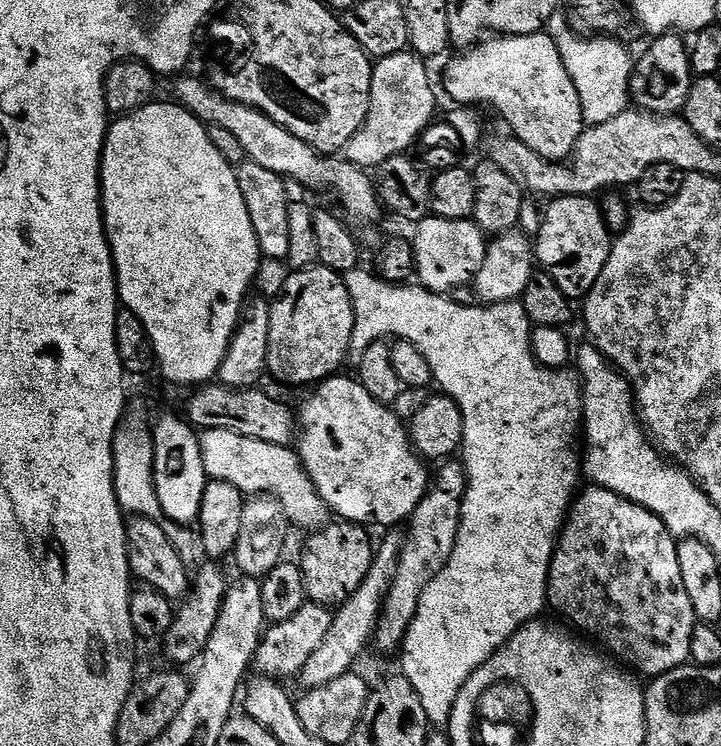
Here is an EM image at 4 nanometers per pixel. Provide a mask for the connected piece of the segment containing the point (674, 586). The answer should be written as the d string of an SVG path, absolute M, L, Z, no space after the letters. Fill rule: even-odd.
M585 488L584 493L581 491L575 497L552 554L552 564L548 567L547 603L647 678L687 665L690 640L698 621L689 595L682 590L676 544L663 523L648 509L606 489Z

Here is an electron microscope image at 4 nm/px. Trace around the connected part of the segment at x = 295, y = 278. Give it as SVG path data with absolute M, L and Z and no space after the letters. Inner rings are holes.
M309 266L293 271L284 284L284 297L272 300L269 314L267 371L284 384L315 386L339 373L350 346L354 314L343 303L328 304L324 296L346 297L341 273L333 268Z

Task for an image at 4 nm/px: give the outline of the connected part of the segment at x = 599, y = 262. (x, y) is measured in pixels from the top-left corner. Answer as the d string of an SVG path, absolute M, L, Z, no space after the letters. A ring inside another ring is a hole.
M558 196L544 212L544 221L536 232L534 260L539 271L552 280L569 298L583 298L598 282L610 247L609 225L605 213L591 196Z

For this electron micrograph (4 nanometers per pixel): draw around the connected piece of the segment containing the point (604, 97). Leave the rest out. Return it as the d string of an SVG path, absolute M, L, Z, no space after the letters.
M565 26L560 33L555 33L554 39L562 66L580 101L580 119L585 125L610 122L610 118L629 107L628 79L634 60L633 57L628 57L627 50L616 38L589 38Z

